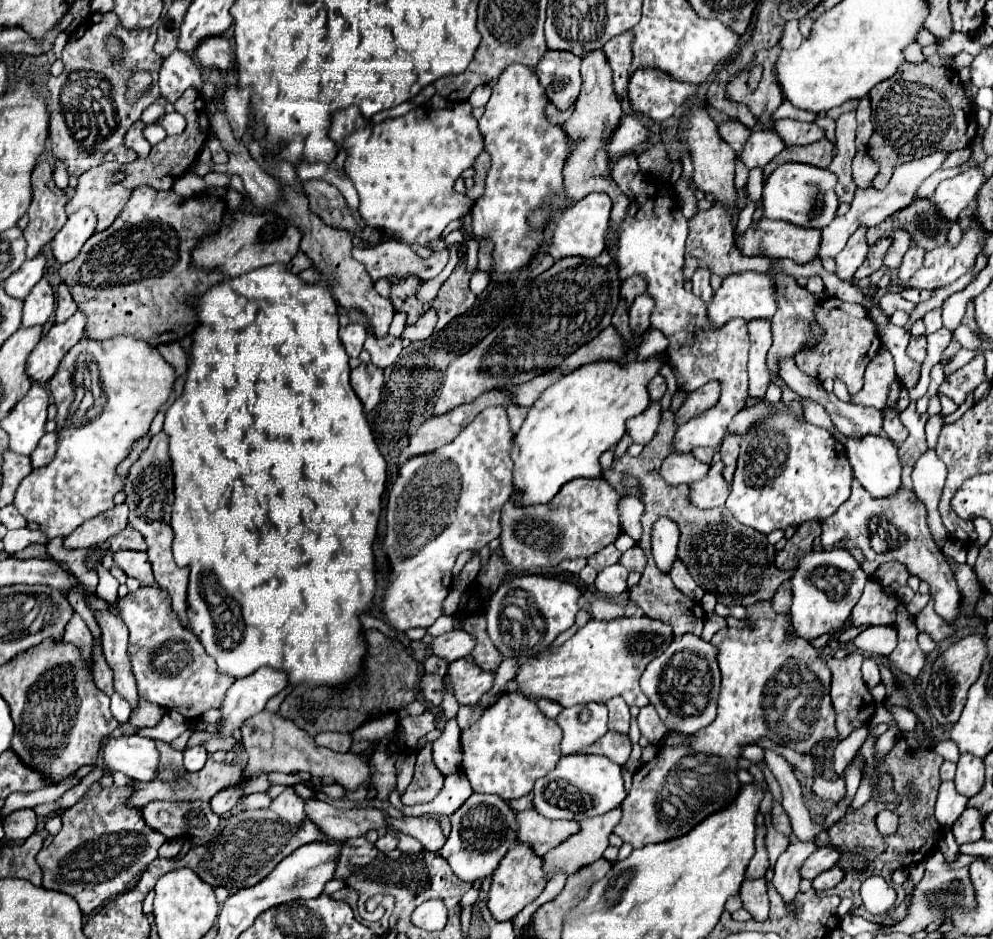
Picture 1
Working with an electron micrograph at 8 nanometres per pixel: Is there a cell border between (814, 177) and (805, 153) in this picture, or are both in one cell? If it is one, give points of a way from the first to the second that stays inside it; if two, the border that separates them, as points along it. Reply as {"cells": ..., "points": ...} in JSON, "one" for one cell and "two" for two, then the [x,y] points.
{"cells":"two","points":[[764,179],[778,165],[787,162],[809,163],[821,168],[828,168]]}

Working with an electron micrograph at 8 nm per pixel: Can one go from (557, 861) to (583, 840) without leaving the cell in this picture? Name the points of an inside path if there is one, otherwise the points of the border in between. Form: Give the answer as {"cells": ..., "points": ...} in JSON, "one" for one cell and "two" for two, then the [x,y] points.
{"cells":"one","points":[[570,853]]}

